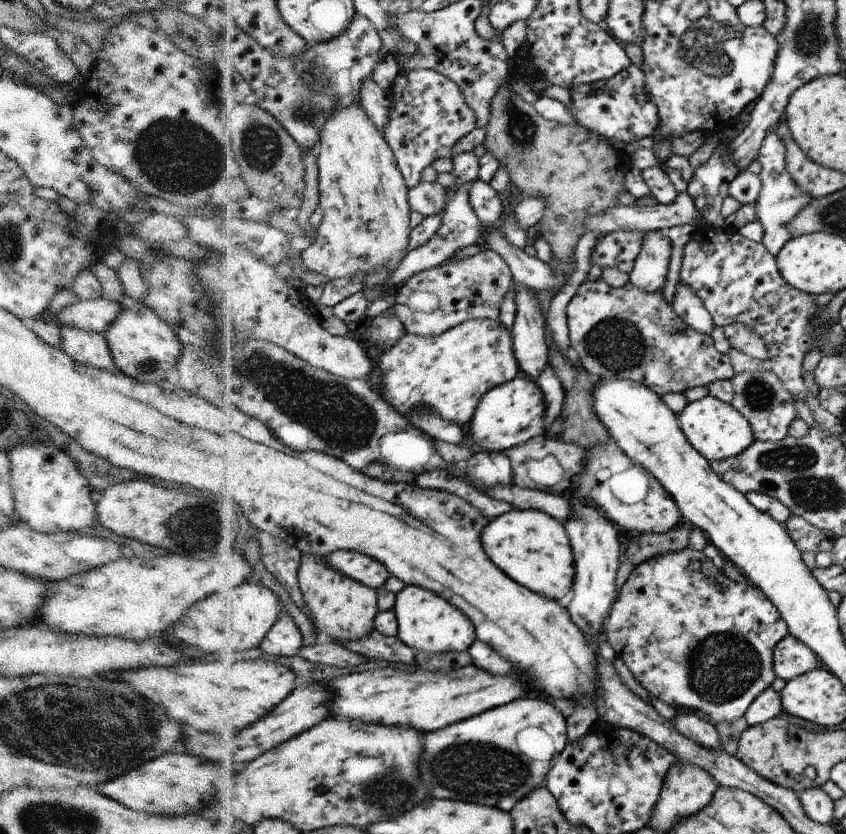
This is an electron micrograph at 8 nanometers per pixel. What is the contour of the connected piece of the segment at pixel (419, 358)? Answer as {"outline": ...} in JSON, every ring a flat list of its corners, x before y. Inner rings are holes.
{"outline":[[500,318,496,320,470,319,439,337,425,337,413,332,406,333,401,341,385,351,382,356,381,368,386,398,404,416,410,413,421,413,424,409,432,409,451,421,460,424,470,422,481,398,489,390,520,376,518,374,519,362,516,362,515,352,512,352,513,340,510,338,510,333]]}

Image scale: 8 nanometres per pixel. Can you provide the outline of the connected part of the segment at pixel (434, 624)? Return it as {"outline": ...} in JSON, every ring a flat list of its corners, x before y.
{"outline":[[408,585,397,594,395,609,400,623,399,637,418,651,427,653,469,651,470,644,476,640,474,624,470,622,470,618,452,602,426,587]]}

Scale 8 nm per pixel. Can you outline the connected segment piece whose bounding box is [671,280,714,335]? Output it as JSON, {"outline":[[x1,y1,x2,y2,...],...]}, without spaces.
{"outline":[[678,281,673,301,673,309,685,321,701,333,711,334,713,318,706,310,702,300,694,294,694,291,682,281]]}

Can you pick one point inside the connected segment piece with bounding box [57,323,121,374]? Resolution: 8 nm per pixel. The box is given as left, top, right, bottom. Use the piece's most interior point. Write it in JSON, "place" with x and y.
{"place":[88,347]}

